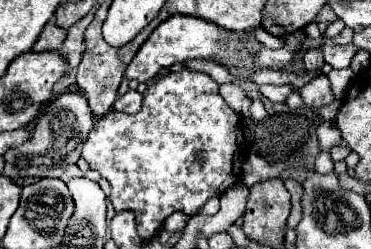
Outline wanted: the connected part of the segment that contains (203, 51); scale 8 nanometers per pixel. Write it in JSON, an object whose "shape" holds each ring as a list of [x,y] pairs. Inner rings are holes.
{"shape":[[[171,16],[167,22],[161,22],[151,36],[143,42],[135,58],[125,70],[127,80],[139,80],[139,82],[149,82],[161,68],[171,68],[177,62],[187,62],[187,60],[213,60],[219,62],[227,68],[237,68],[237,70],[253,70],[253,68],[287,68],[295,62],[295,56],[303,50],[303,42],[307,40],[307,34],[293,32],[283,36],[283,46],[281,48],[267,48],[257,40],[255,32],[231,32],[215,26],[213,22],[207,22],[203,18],[193,18],[193,16]],[[245,44],[253,44],[255,50],[243,48]]]}

